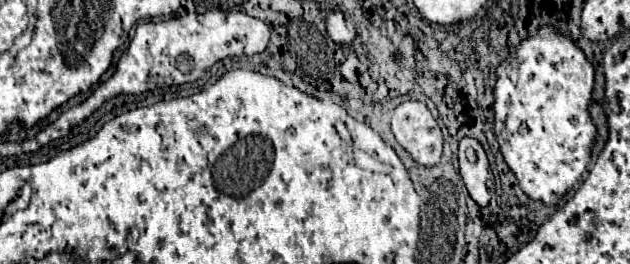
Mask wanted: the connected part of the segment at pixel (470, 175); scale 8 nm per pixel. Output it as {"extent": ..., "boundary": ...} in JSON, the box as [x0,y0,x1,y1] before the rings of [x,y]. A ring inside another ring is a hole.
{"extent":[459,138,495,208],"boundary":[[[463,138],[459,142],[459,162],[461,162],[461,178],[471,194],[471,198],[483,208],[489,204],[493,192],[495,192],[495,180],[491,174],[491,168],[487,166],[487,156],[481,148],[481,144],[473,138]],[[473,148],[475,150],[475,158],[477,162],[469,162],[467,158],[467,150]]]}

